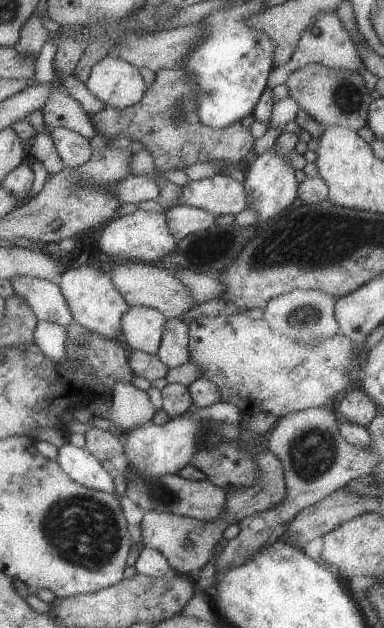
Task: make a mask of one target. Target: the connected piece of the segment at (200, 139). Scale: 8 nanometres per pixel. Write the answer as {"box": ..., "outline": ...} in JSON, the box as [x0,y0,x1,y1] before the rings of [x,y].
{"box":[88,69,254,174],"outline":[[[159,69],[154,72],[155,80],[147,86],[141,100],[132,106],[115,109],[104,106],[93,116],[88,116],[97,134],[102,139],[113,142],[137,140],[148,151],[157,174],[171,168],[185,169],[185,166],[204,161],[227,161],[237,165],[250,151],[254,139],[249,130],[240,122],[229,124],[221,130],[207,128],[197,118],[197,108],[193,104],[193,80],[183,69]]]}

